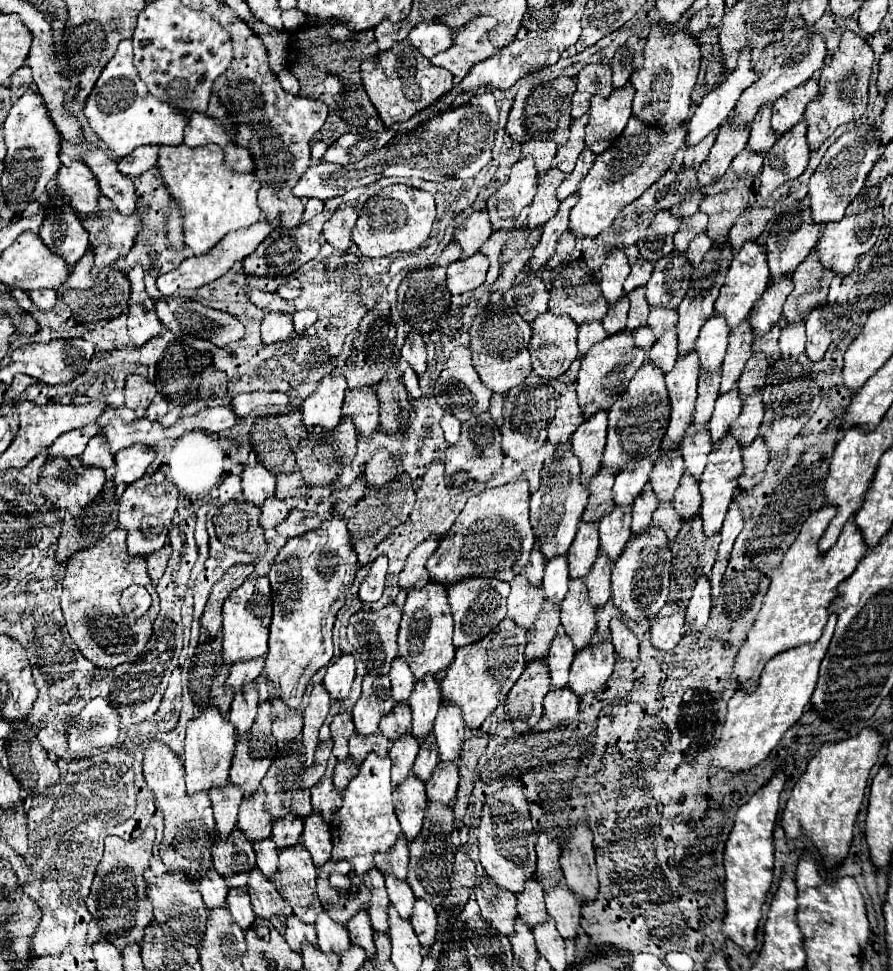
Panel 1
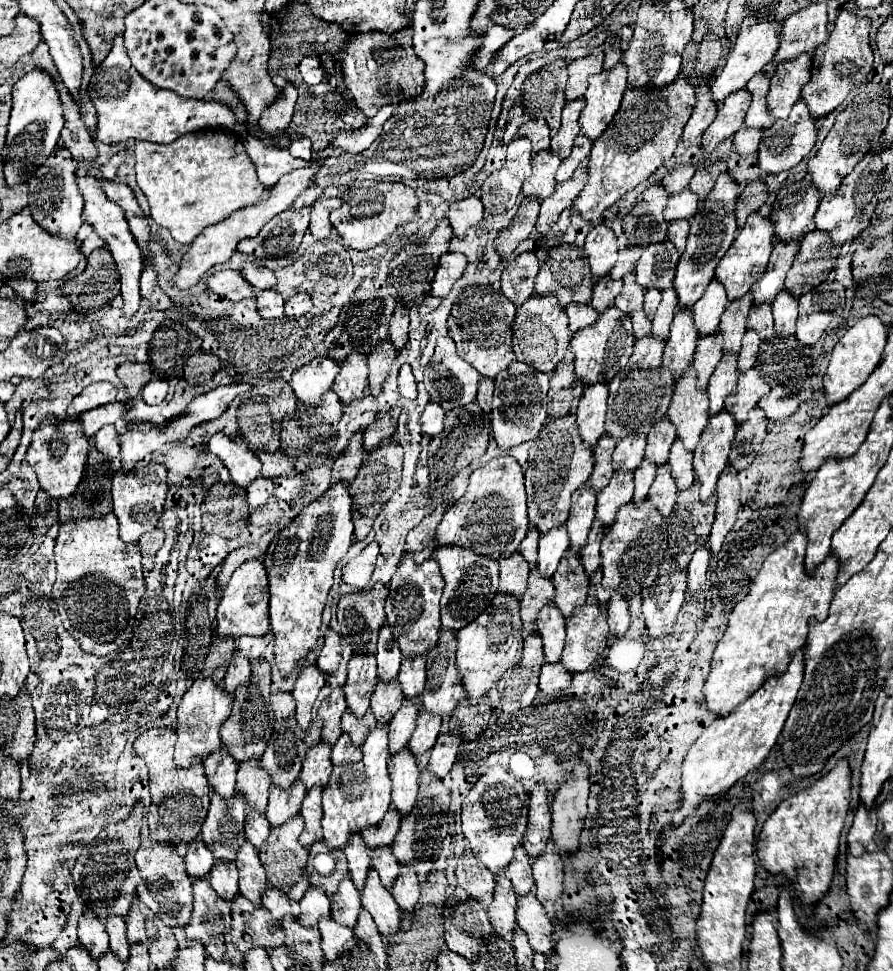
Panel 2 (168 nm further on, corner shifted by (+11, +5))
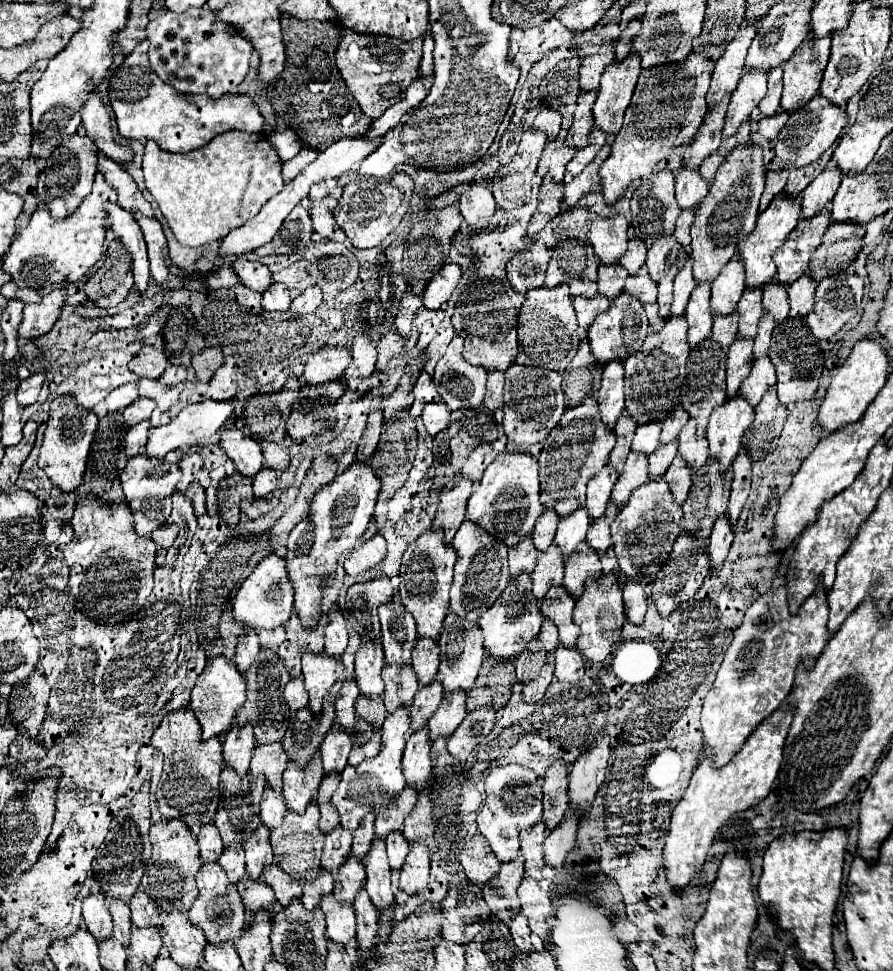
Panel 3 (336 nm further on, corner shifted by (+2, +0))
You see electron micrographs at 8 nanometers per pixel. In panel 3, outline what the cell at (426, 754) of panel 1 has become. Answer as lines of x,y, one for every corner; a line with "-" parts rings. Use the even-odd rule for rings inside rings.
453,692
451,696
443,698
431,720
427,722
429,728
429,740
437,740
439,736
451,736
455,728
461,724
465,718
465,694
463,692

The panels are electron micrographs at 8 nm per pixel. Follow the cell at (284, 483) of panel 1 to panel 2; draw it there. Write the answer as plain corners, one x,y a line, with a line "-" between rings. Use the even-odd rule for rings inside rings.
260,452
261,453
258,453
258,458
262,465
261,474
263,477
273,480
289,472
291,462
284,453

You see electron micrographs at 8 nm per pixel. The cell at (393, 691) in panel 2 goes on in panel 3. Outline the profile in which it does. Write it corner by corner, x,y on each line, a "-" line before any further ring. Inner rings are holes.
391,664
383,668
383,682
385,682
385,694
383,704
387,712
393,712
401,706
409,708
413,702
415,692
419,690
417,676
413,674
409,664

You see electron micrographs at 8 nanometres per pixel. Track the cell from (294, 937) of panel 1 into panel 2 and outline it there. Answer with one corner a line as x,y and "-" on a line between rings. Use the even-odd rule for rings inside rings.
266,883
266,889
264,889
264,893
262,893
262,905
264,905
272,915
280,915
280,913
288,913
288,911
296,915
300,910
298,902
286,897
286,893
284,893
284,891
280,891
280,889
272,887
270,883

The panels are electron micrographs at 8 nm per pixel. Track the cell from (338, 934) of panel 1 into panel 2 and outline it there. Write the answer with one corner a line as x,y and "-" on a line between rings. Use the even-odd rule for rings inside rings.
310,887
308,893
300,899
300,925
314,927
318,925
320,917
330,917
330,899
322,889

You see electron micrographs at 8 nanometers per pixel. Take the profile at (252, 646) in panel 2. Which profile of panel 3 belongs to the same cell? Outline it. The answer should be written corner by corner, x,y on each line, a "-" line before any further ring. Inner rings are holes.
283,626
275,630
259,630
259,640
263,648
277,648
285,640
286,630

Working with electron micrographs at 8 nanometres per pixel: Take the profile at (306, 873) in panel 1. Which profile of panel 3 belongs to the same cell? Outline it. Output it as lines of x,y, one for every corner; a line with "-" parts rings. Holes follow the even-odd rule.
313,800
305,814
295,814
291,810
287,810
281,826
277,830
271,832
271,846
275,852
275,866
281,866
281,870
285,870
291,878
295,878
299,884
305,882
313,882
317,880
317,874
321,870
321,848
323,848
323,834
319,832
319,810
317,810
317,802

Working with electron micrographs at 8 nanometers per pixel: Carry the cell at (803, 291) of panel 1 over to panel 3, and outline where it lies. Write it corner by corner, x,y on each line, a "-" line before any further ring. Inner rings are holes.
833,222
825,234
821,246
813,252
809,262
809,276
815,282
821,282
821,278
827,278
829,274
839,274
845,270
859,254
865,234
863,226
853,224
837,224

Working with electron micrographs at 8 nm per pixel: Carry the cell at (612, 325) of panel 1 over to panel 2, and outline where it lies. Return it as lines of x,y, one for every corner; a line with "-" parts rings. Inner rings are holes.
610,275
598,279
596,285
594,285
594,293
592,293
590,305
598,313
602,313
606,307
612,307
614,305
614,299
620,293
620,289
622,289
622,281
614,281

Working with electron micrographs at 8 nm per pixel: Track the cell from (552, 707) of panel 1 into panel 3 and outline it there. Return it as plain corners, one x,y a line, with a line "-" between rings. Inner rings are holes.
557,646
555,650
555,678
559,682
579,682
583,678
585,666
583,666
583,658
575,648
565,648
565,646

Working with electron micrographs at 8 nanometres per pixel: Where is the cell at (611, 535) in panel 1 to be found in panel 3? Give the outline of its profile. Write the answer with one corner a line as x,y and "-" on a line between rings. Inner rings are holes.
631,452
627,456
623,474
619,476
619,480
613,486
611,502
617,504
617,508
625,506
625,502
629,500
629,496
633,494
633,490
637,490
637,486
643,486
649,480
647,474
649,474
647,472
647,456

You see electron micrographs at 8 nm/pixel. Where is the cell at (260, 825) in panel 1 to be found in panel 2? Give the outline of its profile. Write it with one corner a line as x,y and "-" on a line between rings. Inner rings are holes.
258,759
244,761
238,767
238,781
236,781
236,791
246,797
248,805
256,805
256,809
266,811
268,803
268,791
270,791
272,779
270,775
262,769

